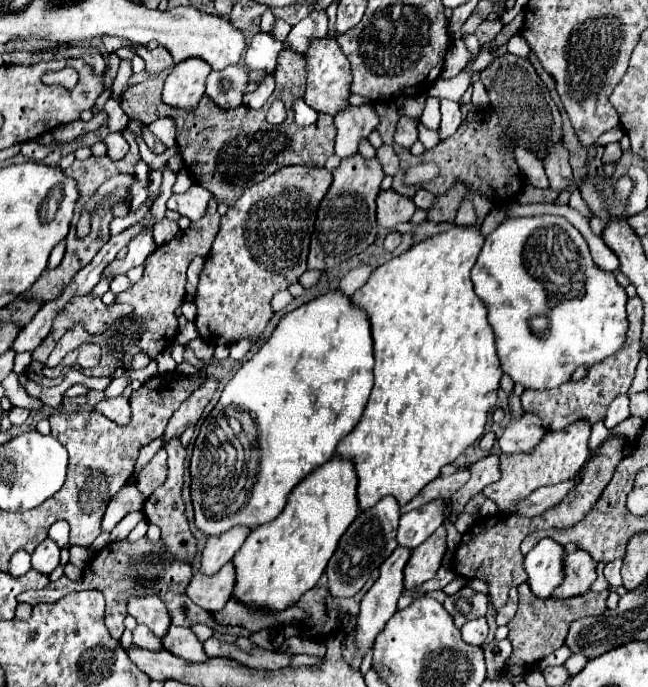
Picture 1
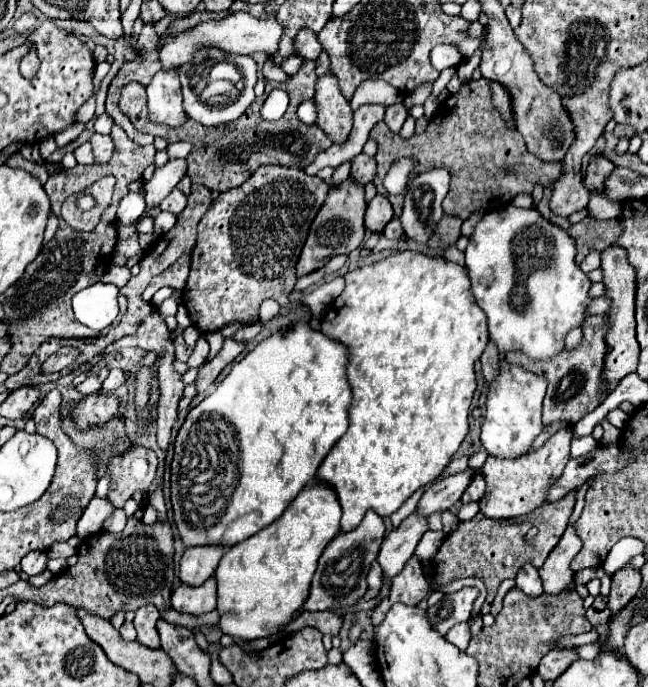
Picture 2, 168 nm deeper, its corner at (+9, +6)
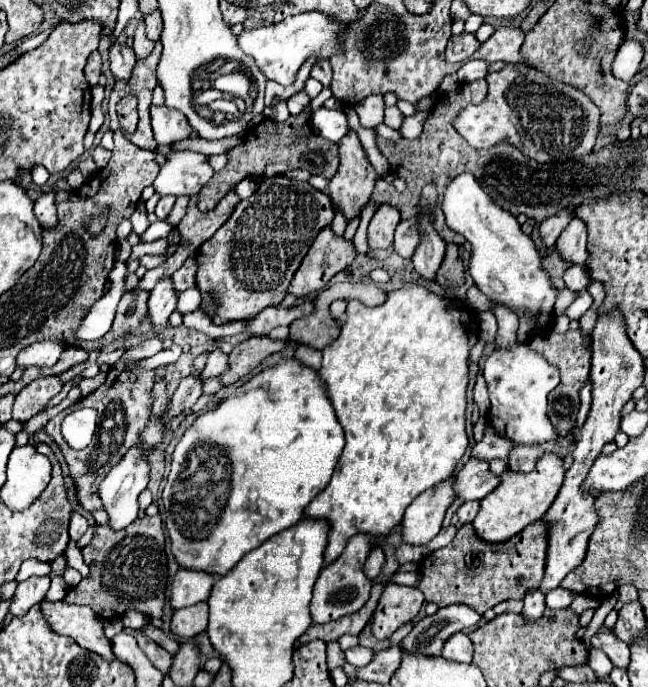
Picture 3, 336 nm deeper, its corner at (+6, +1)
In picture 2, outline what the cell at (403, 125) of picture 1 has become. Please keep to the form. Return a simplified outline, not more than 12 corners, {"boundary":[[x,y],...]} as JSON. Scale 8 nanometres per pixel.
{"boundary":[[403,103],[387,107],[385,123],[399,133],[407,119]]}

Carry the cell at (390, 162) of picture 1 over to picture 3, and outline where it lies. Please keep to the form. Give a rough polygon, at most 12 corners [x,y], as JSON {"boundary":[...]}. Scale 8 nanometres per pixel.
{"boundary":[[354,130],[342,138],[328,184],[350,222],[370,202],[378,174]]}

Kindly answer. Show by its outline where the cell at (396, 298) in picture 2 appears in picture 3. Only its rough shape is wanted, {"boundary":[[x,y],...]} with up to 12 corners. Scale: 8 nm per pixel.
{"boundary":[[348,300],[322,350],[346,446],[308,518],[324,564],[468,448],[472,312]]}

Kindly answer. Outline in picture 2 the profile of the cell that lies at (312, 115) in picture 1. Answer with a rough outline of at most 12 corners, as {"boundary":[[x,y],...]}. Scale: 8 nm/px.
{"boundary":[[303,101],[297,107],[297,117],[307,125],[315,123],[313,101]]}

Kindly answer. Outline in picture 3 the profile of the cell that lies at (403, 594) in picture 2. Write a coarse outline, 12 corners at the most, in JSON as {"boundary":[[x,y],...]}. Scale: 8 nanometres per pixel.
{"boundary":[[388,584],[372,616],[372,634],[390,638],[412,622],[424,594]]}

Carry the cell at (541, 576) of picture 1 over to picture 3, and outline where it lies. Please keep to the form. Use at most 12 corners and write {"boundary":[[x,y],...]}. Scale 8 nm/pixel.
{"boundary":[[532,590],[524,596],[522,616],[538,620],[546,610],[544,594]]}

